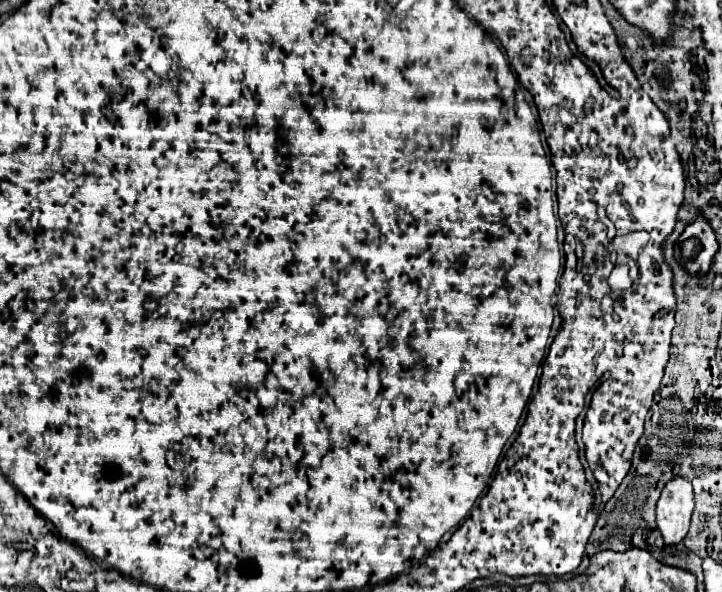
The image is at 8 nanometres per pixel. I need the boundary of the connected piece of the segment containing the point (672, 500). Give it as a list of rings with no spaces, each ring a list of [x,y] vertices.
[[[684,478],[670,480],[664,486],[656,508],[656,522],[666,544],[678,544],[684,540],[688,534],[692,510],[692,484]]]

